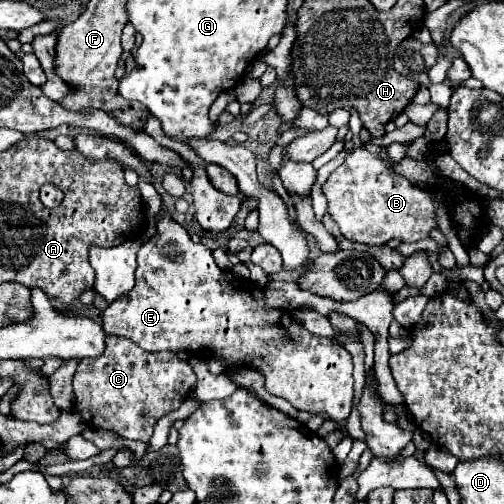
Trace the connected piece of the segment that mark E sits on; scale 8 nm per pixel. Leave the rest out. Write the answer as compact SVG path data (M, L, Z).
M161 205L155 225L157 233L137 253L135 287L103 311L105 333L125 337L145 351L205 351L225 357L229 361L227 367L251 365L263 373L267 391L287 399L295 409L325 413L333 421L345 421L353 399L353 361L349 351L333 345L327 337L305 331L289 311L265 309L263 289L237 279L231 271L221 271L213 261L211 249L203 243L193 243L187 229L171 217L165 205Z

